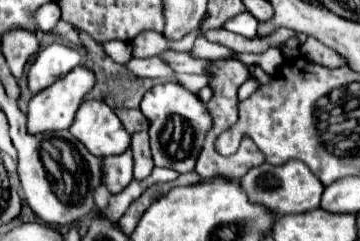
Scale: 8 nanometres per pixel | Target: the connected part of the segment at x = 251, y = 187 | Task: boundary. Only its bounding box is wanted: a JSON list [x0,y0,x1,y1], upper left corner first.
[239,160,323,216]

